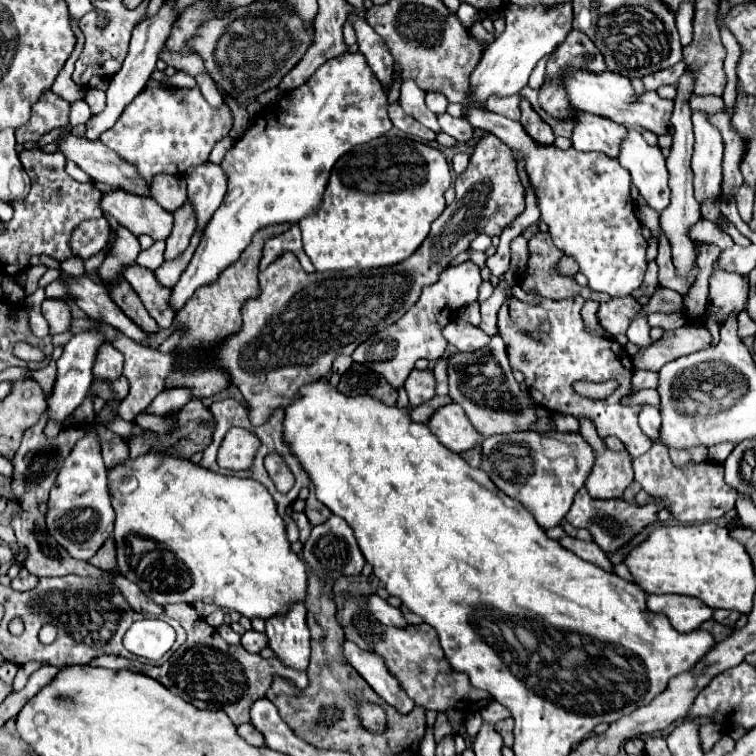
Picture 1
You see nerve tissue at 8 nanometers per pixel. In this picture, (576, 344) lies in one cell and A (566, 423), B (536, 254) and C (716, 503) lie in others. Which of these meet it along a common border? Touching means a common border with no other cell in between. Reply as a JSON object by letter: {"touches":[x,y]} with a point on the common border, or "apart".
{"A":{"touches":[567,414]},"B":{"touches":[559,299]},"C":{"touches":[644,433]}}

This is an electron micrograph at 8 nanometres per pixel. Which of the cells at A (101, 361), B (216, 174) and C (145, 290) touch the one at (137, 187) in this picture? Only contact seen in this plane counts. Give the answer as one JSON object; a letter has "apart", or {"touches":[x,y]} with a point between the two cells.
{"A":"apart","B":"apart","C":"apart"}

